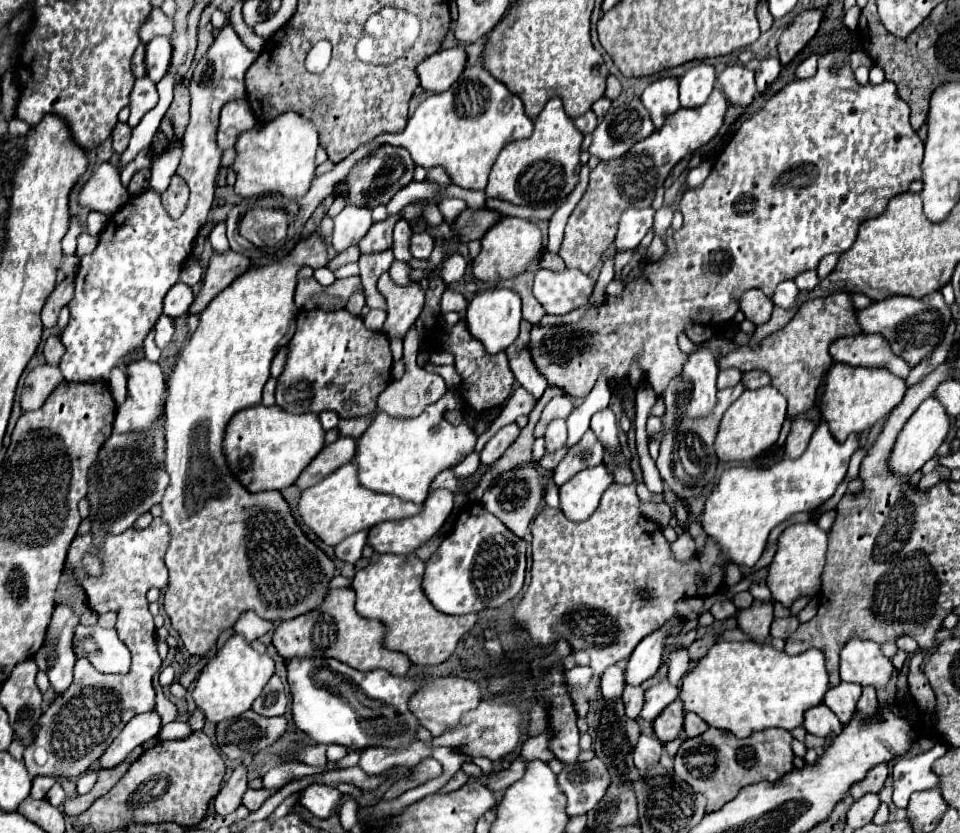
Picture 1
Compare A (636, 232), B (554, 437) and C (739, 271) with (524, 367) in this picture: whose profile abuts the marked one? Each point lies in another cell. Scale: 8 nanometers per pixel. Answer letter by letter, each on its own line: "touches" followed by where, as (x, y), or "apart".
A: apart
B: apart
C: touches (532, 358)

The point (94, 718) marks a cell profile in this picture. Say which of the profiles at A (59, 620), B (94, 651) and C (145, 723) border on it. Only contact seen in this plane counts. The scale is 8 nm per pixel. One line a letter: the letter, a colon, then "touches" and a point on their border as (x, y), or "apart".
A: touches (72, 679)
B: touches (111, 673)
C: touches (120, 733)

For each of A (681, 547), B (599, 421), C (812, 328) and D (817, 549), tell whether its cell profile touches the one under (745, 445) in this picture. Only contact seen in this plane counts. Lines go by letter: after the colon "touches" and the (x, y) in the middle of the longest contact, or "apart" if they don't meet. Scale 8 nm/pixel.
A: apart
B: apart
C: touches (784, 397)
D: apart

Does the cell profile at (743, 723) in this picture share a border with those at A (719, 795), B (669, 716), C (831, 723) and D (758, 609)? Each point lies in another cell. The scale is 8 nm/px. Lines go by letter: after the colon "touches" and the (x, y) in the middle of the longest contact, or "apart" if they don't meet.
A: touches (749, 734)
B: touches (682, 706)
C: touches (810, 708)
D: touches (759, 642)

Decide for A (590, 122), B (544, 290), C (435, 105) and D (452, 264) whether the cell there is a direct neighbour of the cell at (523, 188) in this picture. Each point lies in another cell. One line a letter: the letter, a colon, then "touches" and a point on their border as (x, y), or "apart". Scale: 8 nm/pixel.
A: touches (578, 128)
B: apart
C: touches (503, 148)
D: apart

